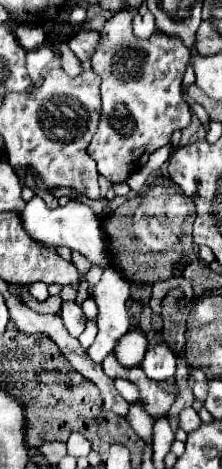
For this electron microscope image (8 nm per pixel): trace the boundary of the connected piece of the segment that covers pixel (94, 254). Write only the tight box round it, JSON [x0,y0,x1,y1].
[20,196,112,268]

